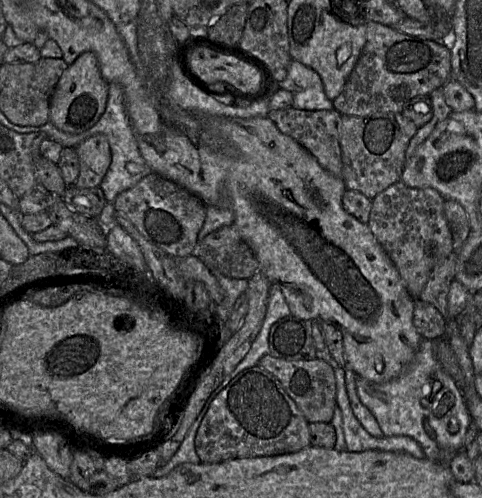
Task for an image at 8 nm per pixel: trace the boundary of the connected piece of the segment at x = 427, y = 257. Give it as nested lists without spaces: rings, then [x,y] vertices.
[[[399,180],[371,202],[367,224],[395,264],[411,296],[419,299],[434,266],[454,252],[453,233],[444,214],[445,198],[433,188],[410,187]]]

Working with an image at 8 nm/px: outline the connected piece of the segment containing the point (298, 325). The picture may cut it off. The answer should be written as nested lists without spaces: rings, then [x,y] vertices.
[[[293,315],[275,322],[269,332],[269,354],[285,360],[315,359],[311,322]]]

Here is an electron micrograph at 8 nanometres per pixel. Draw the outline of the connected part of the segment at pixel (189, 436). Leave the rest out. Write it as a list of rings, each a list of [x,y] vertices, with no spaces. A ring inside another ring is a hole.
[[[219,390],[216,392],[214,397],[211,397],[208,403],[205,402],[201,412],[198,417],[194,421],[194,423],[189,428],[185,438],[183,439],[180,447],[176,451],[176,453],[171,457],[171,459],[162,466],[159,466],[152,476],[148,477],[162,477],[169,474],[176,466],[182,463],[194,463],[199,464],[201,460],[195,450],[195,437],[198,431],[198,428],[208,411],[208,408],[212,402],[212,400],[219,394]]]

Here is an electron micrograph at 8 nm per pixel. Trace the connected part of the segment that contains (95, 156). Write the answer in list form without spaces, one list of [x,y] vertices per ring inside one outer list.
[[[95,134],[75,148],[79,158],[77,188],[99,187],[111,164],[111,149],[104,134]]]

